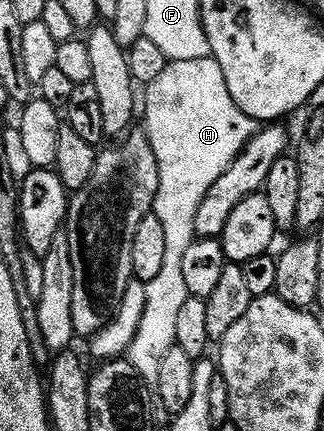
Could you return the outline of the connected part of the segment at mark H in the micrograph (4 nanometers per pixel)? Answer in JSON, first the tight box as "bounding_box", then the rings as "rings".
{"bounding_box":[126,57,254,384],"rings":[[[212,57],[198,60],[171,60],[168,63],[166,76],[161,78],[158,88],[148,88],[142,94],[142,114],[144,110],[144,135],[150,140],[150,148],[154,150],[154,160],[158,166],[158,192],[154,196],[152,213],[158,216],[164,230],[166,249],[162,259],[162,269],[154,280],[144,283],[146,292],[146,308],[142,308],[142,320],[138,320],[138,332],[134,332],[134,340],[130,340],[126,357],[138,372],[145,384],[154,384],[158,380],[158,367],[162,365],[162,356],[170,347],[175,346],[177,313],[181,305],[190,297],[186,292],[186,283],[182,280],[182,255],[190,248],[194,232],[194,212],[202,196],[206,196],[206,188],[226,172],[232,161],[240,154],[240,149],[247,144],[254,133],[254,120],[238,104],[234,104],[234,96],[230,96],[230,88],[226,88],[226,76],[222,76],[222,68]]]}

